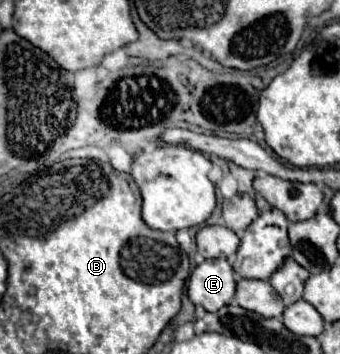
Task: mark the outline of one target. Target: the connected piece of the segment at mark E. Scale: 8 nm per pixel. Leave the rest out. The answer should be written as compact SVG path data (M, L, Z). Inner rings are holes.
M210 258L198 264L188 278L188 298L208 312L230 304L236 292L234 270L226 258Z

